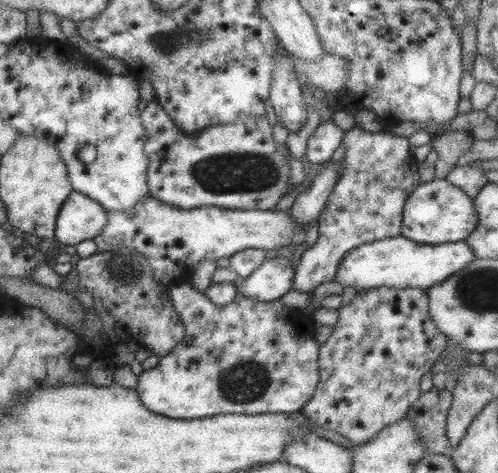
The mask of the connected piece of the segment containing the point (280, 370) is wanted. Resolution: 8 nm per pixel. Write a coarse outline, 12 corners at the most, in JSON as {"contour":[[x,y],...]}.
{"contour":[[185,280],[184,335],[134,391],[183,420],[299,411],[320,346],[295,309]]}

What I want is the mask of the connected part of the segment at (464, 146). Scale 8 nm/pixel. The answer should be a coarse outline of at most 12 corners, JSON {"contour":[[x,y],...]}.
{"contour":[[467,131],[432,135],[434,176],[445,178],[474,141]]}

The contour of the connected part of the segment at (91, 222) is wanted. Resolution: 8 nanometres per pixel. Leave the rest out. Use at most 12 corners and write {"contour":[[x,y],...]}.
{"contour":[[72,190],[57,213],[61,247],[92,240],[106,210]]}

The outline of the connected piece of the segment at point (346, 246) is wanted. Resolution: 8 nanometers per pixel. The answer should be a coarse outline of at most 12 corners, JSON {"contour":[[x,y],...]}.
{"contour":[[344,132],[318,237],[290,290],[331,281],[347,252],[400,234],[419,184],[407,138]]}

